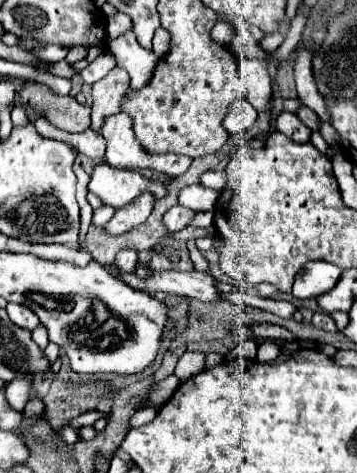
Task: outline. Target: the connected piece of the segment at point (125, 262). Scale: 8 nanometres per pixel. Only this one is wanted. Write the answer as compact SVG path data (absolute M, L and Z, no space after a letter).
M121 250L115 258L115 268L123 270L123 274L131 274L131 270L135 270L137 266L137 252L133 250Z

